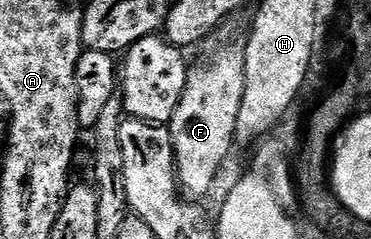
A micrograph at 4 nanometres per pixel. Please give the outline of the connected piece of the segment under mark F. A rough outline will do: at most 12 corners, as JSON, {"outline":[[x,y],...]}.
{"outline":[[244,44],[188,70],[167,124],[176,179],[212,188],[234,149]]}

